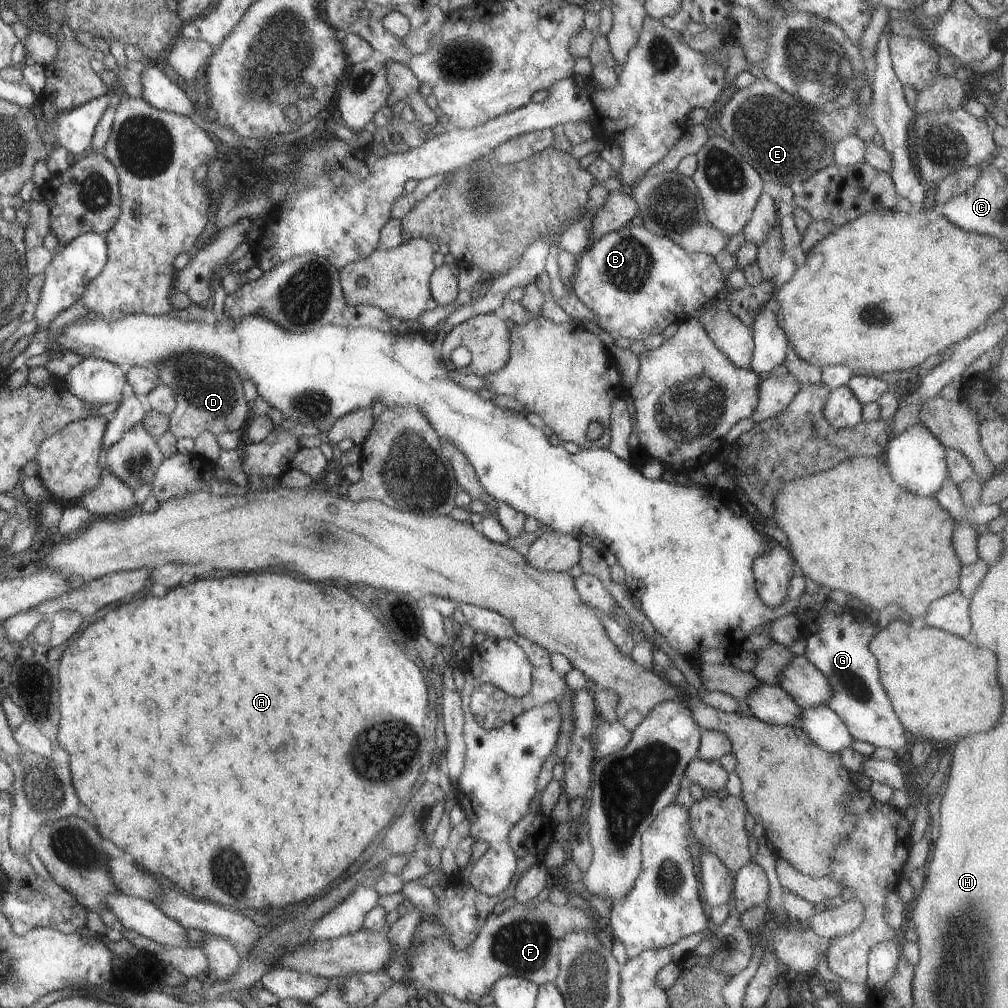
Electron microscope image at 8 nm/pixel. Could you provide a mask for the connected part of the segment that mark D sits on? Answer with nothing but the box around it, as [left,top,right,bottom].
[151,352,250,440]

